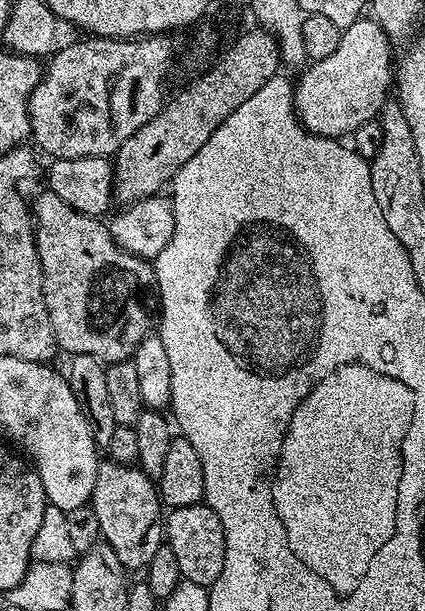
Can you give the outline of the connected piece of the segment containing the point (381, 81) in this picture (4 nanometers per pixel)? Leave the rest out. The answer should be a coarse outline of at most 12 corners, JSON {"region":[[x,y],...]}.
{"region":[[375,20],[343,30],[293,85],[308,133],[343,139],[393,89],[393,45]]}

